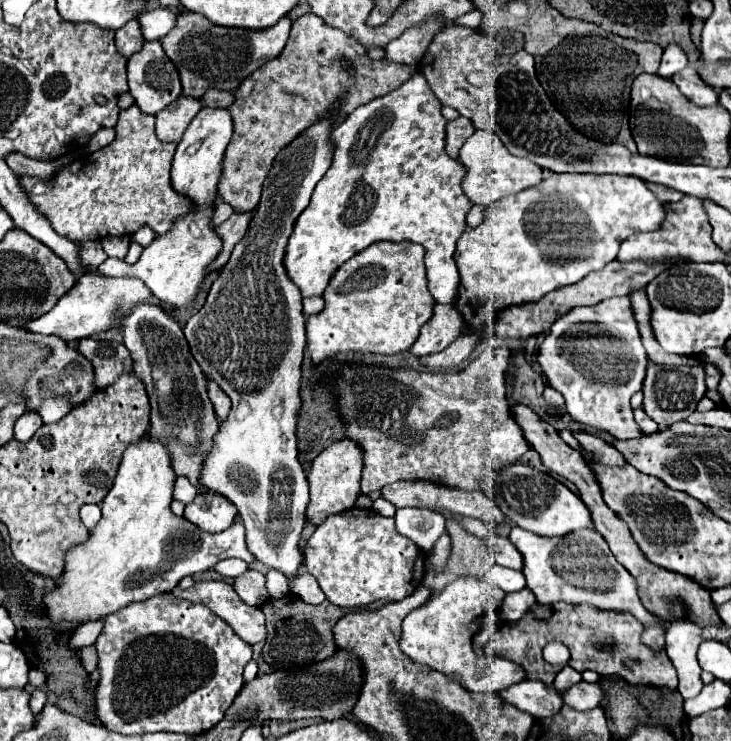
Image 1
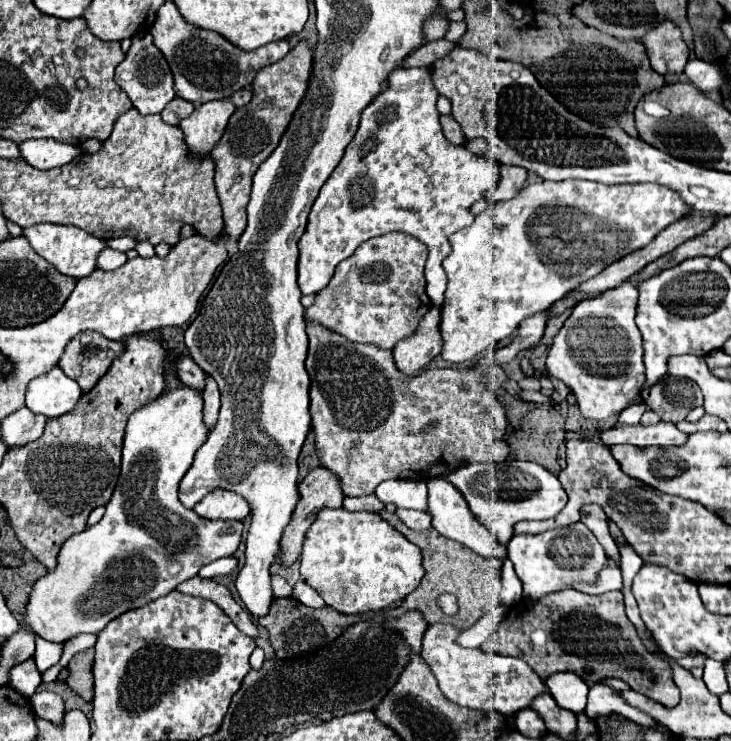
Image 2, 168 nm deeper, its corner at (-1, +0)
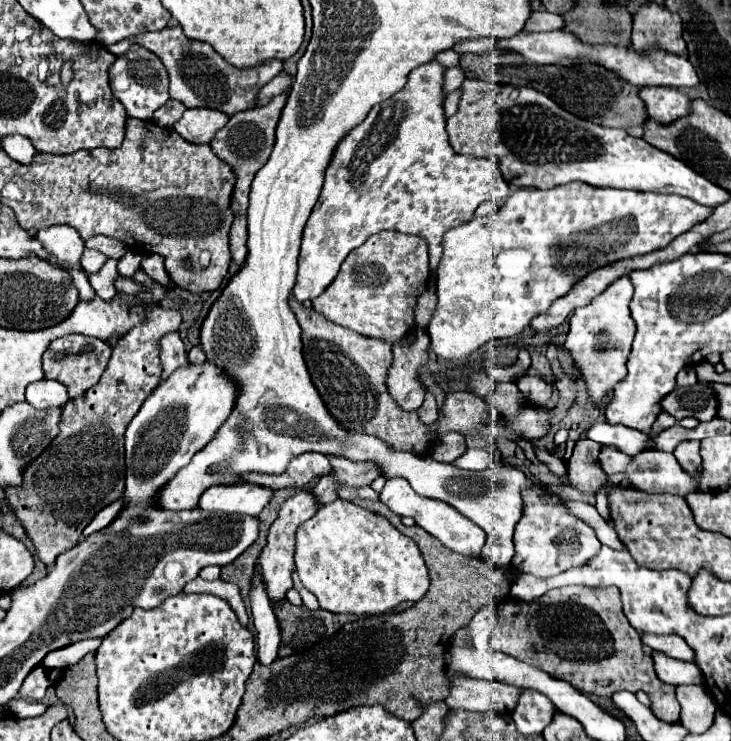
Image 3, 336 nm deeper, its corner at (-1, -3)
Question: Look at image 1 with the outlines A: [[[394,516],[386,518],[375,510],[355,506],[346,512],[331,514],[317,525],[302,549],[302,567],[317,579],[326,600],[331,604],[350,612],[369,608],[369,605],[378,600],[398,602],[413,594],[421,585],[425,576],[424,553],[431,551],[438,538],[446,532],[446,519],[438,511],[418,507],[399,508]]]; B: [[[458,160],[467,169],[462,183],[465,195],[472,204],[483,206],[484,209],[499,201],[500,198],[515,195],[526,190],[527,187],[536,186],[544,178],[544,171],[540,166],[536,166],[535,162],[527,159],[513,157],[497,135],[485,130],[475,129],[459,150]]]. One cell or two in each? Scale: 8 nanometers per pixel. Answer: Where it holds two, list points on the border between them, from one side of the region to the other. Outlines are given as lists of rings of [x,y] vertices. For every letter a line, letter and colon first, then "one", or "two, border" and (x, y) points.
A: two, border (394, 518), (396, 529), (410, 538), (424, 552)
B: one

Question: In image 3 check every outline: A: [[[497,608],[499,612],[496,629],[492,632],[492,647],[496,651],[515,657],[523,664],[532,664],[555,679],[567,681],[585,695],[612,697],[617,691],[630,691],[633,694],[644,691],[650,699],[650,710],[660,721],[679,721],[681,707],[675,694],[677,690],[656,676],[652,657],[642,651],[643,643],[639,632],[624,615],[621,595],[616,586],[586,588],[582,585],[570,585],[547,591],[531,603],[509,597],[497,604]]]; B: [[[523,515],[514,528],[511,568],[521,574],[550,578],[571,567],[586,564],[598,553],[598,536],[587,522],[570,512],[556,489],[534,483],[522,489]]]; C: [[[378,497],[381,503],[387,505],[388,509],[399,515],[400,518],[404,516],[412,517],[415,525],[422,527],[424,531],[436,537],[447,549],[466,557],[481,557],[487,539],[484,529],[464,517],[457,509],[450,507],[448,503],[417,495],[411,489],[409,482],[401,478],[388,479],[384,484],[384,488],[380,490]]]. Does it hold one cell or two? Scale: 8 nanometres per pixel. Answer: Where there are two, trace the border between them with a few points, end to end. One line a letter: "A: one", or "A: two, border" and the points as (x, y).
A: one
B: one
C: one

